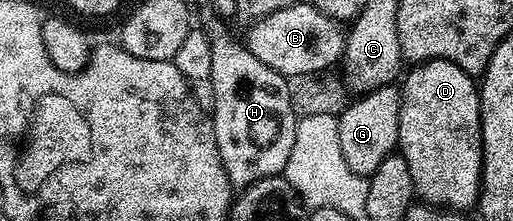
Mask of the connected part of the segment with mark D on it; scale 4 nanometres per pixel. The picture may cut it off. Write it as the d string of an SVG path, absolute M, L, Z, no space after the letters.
M428 59L405 72L400 83L400 129L397 150L408 161L415 196L431 205L446 205L451 199L458 203L469 191L477 192L482 182L482 101L475 76L464 73L452 61Z

